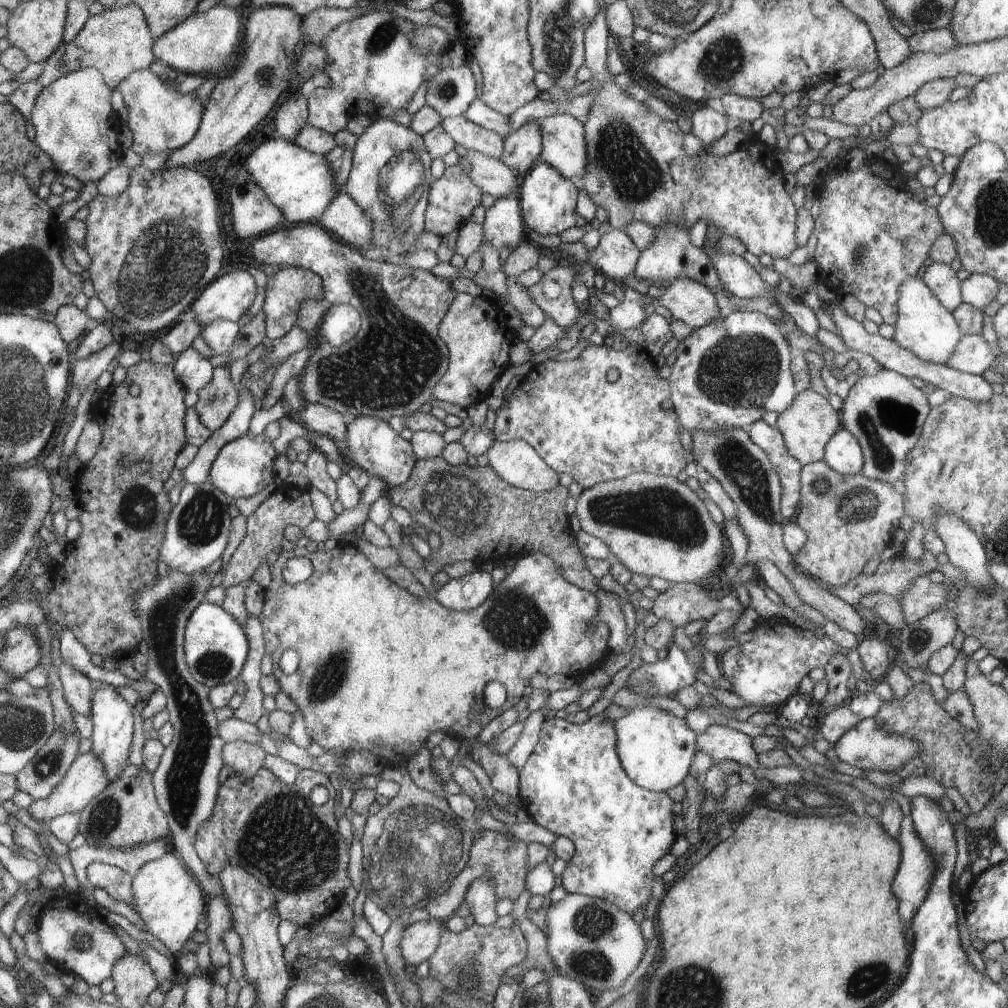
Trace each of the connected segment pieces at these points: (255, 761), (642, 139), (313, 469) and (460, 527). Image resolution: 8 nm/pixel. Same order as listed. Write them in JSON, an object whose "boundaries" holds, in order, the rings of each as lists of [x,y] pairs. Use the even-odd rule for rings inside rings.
{"boundaries":[[[[230,741],[223,746],[222,762],[223,766],[228,766],[232,770],[231,774],[237,775],[242,779],[251,779],[263,767],[266,755],[268,754],[261,744],[253,745],[242,741]]],[[[604,5],[602,9],[599,10],[599,13],[592,19],[591,26],[587,30],[586,36],[586,45],[587,45],[587,67],[590,68],[593,72],[593,76],[590,81],[595,82],[596,87],[590,91],[591,94],[596,96],[596,102],[590,107],[586,118],[583,119],[583,127],[586,131],[587,139],[587,151],[588,151],[588,166],[587,173],[578,180],[575,185],[580,189],[584,189],[588,196],[592,199],[592,202],[596,206],[600,206],[606,209],[608,212],[609,221],[614,229],[625,230],[626,225],[631,225],[631,222],[640,221],[650,226],[658,225],[671,225],[672,223],[680,223],[685,227],[688,227],[689,230],[696,225],[695,222],[700,220],[700,218],[706,218],[709,224],[714,224],[722,230],[723,234],[730,234],[734,238],[739,238],[746,246],[747,250],[760,256],[761,254],[769,254],[772,258],[775,259],[784,259],[784,256],[788,256],[790,252],[796,250],[796,236],[794,236],[794,228],[796,228],[796,208],[792,204],[792,198],[788,196],[788,192],[784,190],[784,174],[774,158],[774,149],[770,150],[768,145],[762,143],[757,138],[749,138],[742,146],[739,147],[733,153],[719,157],[713,155],[712,153],[701,154],[700,158],[696,156],[688,156],[684,150],[682,150],[682,140],[684,140],[684,133],[680,131],[680,128],[677,127],[676,122],[670,122],[663,120],[660,116],[649,112],[643,105],[642,101],[634,100],[630,98],[626,93],[623,92],[624,87],[616,84],[612,77],[614,75],[608,72],[606,67],[606,54],[608,54],[608,38],[612,34],[609,32],[607,26],[607,21],[605,18]]],[[[312,446],[307,453],[309,457],[300,467],[306,470],[309,484],[318,488],[331,502],[334,502],[337,499],[337,482],[326,472],[328,460],[315,446]]],[[[440,456],[418,460],[410,480],[398,488],[388,488],[387,496],[396,506],[402,506],[404,510],[409,510],[414,522],[420,526],[411,529],[411,532],[417,534],[421,540],[428,541],[428,531],[440,536],[440,548],[431,554],[430,559],[425,561],[424,565],[431,575],[442,570],[443,566],[458,561],[470,560],[478,568],[481,568],[485,562],[500,565],[510,559],[518,560],[530,553],[541,552],[551,556],[559,564],[559,570],[563,571],[563,578],[568,582],[585,591],[592,593],[598,591],[594,575],[586,570],[585,558],[582,558],[582,553],[576,546],[574,530],[570,528],[570,522],[568,522],[568,512],[566,512],[568,489],[559,483],[556,488],[549,491],[528,492],[528,489],[519,489],[504,482],[490,465],[477,465],[476,467],[472,467],[468,463],[452,465]]]]}

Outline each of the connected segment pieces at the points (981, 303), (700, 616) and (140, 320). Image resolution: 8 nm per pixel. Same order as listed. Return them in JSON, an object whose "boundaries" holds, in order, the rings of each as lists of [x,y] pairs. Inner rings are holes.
{"boundaries":[[[[974,273],[961,282],[961,293],[964,303],[974,308],[983,309],[991,300],[996,299],[998,284],[995,278]]],[[[672,583],[672,588],[660,593],[651,612],[657,618],[672,623],[676,628],[686,626],[692,620],[708,620],[721,608],[744,612],[736,591],[729,592],[719,602],[712,600],[704,589],[704,584]]],[[[138,165],[131,170],[130,184],[122,194],[116,197],[107,197],[98,194],[94,200],[87,204],[82,213],[83,219],[87,226],[86,238],[83,248],[88,252],[91,259],[91,265],[86,268],[86,274],[92,280],[95,295],[102,301],[103,306],[107,309],[106,315],[114,315],[120,320],[128,323],[128,333],[160,332],[162,326],[172,324],[176,318],[182,316],[182,310],[186,310],[190,304],[194,304],[200,296],[200,292],[206,288],[212,278],[216,278],[224,250],[220,244],[220,224],[218,224],[218,202],[214,196],[214,188],[208,178],[204,178],[200,172],[194,172],[190,167],[161,168],[153,171],[147,169],[144,165]]]]}

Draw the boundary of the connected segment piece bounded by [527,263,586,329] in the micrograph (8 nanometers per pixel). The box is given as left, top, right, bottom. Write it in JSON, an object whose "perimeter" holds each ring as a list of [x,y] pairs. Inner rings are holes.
{"perimeter":[[[566,263],[556,264],[544,273],[533,286],[527,288],[532,301],[563,329],[575,324],[578,318],[585,316],[584,308],[571,296],[572,278],[575,271]]]}

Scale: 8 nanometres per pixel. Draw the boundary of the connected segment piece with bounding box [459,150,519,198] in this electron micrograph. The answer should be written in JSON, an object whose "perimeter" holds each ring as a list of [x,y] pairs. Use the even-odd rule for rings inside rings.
{"perimeter":[[[470,150],[459,158],[459,164],[484,193],[492,196],[518,195],[517,173],[500,159],[486,156],[484,153]]]}

